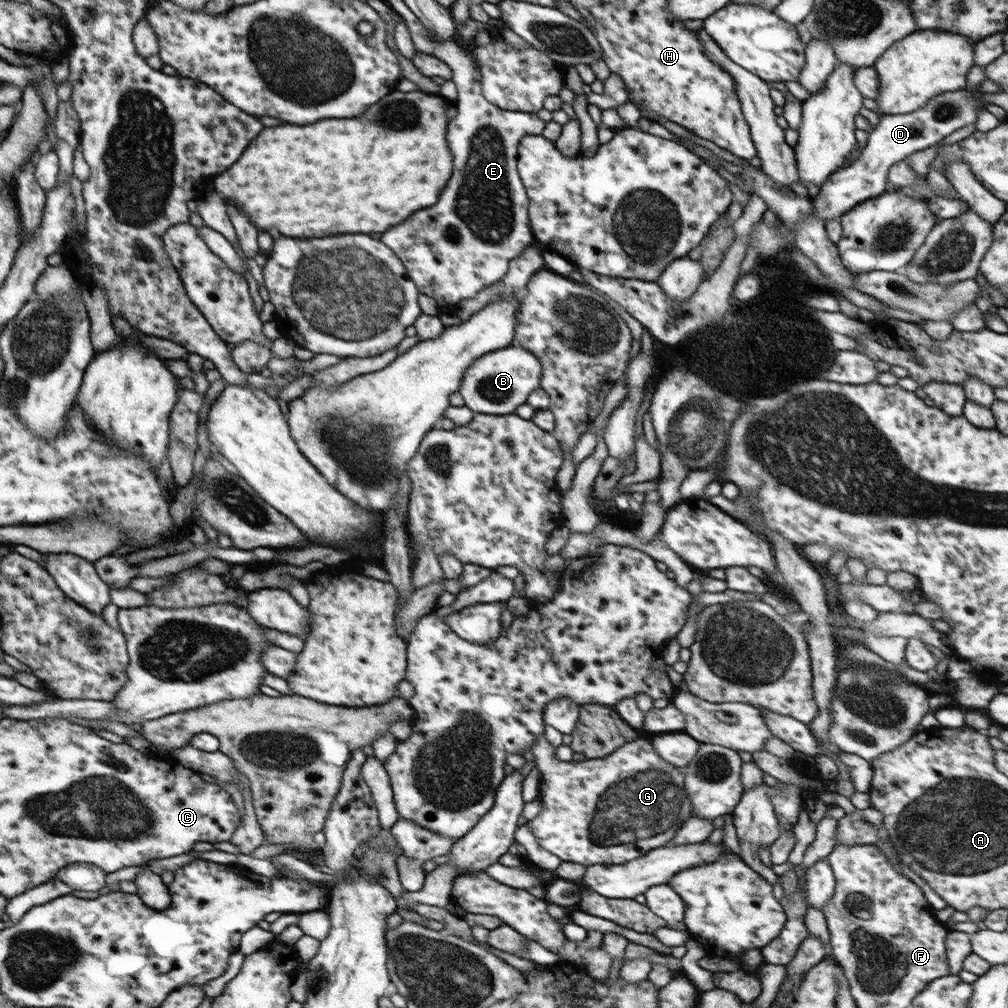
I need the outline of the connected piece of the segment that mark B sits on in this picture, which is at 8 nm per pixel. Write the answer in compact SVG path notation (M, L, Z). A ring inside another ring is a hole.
M508 345L477 358L461 378L459 392L464 404L480 414L512 414L527 402L528 395L540 388L542 365L538 358L521 346Z

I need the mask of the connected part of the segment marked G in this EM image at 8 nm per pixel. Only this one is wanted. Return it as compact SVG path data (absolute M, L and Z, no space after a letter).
M544 733L541 734L537 742L533 744L532 749L539 770L539 798L541 798L543 805L541 813L538 814L537 817L530 819L527 825L536 837L538 845L542 846L544 850L556 854L556 856L562 858L562 860L576 862L576 864L582 864L582 866L590 866L590 864L622 865L626 861L644 856L644 854L650 850L666 846L672 840L673 834L682 826L682 823L685 823L690 817L694 816L693 810L691 809L690 797L687 796L687 792L685 791L684 777L680 772L680 768L672 766L669 762L662 760L660 755L654 750L647 736L641 735L638 739L628 741L625 745L611 752L608 757L587 758L584 761L573 761L571 759L561 759L554 756L555 750L550 743L546 741Z

